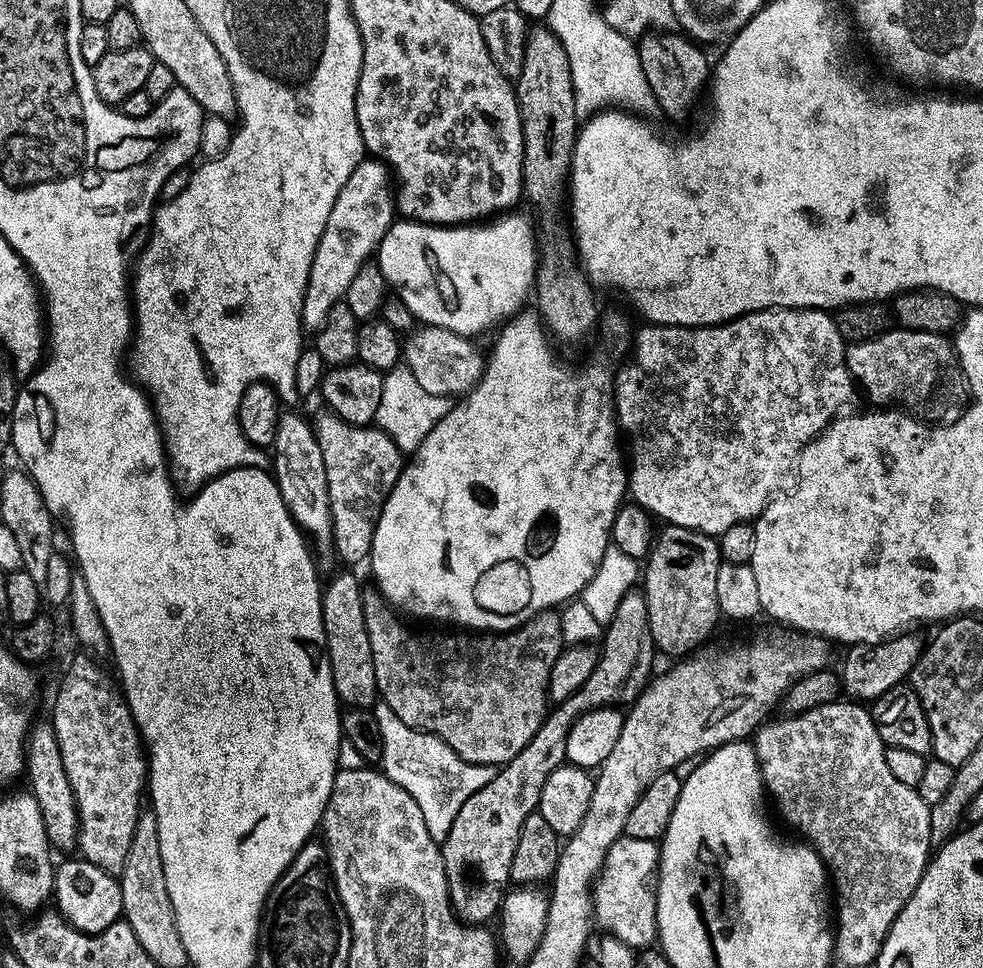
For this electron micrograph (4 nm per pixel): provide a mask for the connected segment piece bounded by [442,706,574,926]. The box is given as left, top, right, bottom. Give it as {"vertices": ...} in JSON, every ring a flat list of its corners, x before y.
{"vertices":[[564,706,553,707,551,711,549,711,548,715,544,717,544,724,538,730,538,734,535,738,531,740,530,743,527,744,525,748,523,748,523,750,521,750,520,753,512,759,511,762,503,765,503,767,497,771,496,776,494,778,490,778,490,782,486,782,486,786,482,786,482,790,478,790,474,794,470,794,470,798,466,798,466,802,462,802,462,810,458,810,458,814,454,818,454,826,450,826,448,837,442,841,445,874,448,879,448,901,452,904,453,912,455,912,465,924,480,926,485,922,488,922,484,920,490,919,491,916,493,919,493,917,499,913,502,897,506,892,504,883,507,885,510,880,510,862,514,858,514,846,518,846,518,834,522,830,523,822,525,822,528,815,537,811,540,803,540,795,542,794,542,786,546,782,548,775,550,775,555,768,561,767,566,760,564,754,564,740,568,736,569,727,574,719,573,713,568,713,566,709,567,707]]}

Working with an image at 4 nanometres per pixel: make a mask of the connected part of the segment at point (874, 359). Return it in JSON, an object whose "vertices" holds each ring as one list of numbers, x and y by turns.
{"vertices":[[896,326,882,333,881,336,876,336,873,340,857,340,849,343,846,348,846,362,853,385,857,389,864,388,865,394,876,403,873,405,891,405,888,403,899,398,901,388,904,393,900,396,899,407,918,420,940,422,945,417,952,418,957,415,958,406,956,408,955,402,948,400,948,394,953,392,957,382,959,384,962,373,956,359,956,351,947,335]]}

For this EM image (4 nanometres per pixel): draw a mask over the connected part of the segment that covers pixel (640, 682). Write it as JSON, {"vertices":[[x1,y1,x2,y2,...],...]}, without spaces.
{"vertices":[[633,590,627,592,622,598,622,602,618,602,618,610,614,610,614,618,603,629,604,632,604,648,600,652,600,661,596,663,596,668,590,674,590,678,586,678,586,682,581,686,579,692,566,701,567,707,573,708,573,713,579,714,590,708,599,708,607,705,609,702,620,702,616,700,627,700,632,702,641,693,641,689,648,684,650,677,653,675,652,663,658,659,656,651,656,643,652,641,650,634,650,618,646,610,646,598,643,591]]}

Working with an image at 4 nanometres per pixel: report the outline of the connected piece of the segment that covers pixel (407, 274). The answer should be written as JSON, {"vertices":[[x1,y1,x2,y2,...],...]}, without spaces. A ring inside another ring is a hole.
{"vertices":[[516,214,501,215,483,226,441,226,439,224,421,224,405,219,393,223,392,227,384,235,384,240,378,246,378,252,380,252,378,263,380,273,384,275,385,285,404,303,413,317,417,316,420,319,419,323,421,325,430,328,445,328,451,332,457,332,460,336,469,338,476,338,479,332,486,331,491,324,496,324,495,326,503,325,527,305,524,303,527,302,528,295,533,295,538,271,538,240,537,237,532,237,532,224,524,216,512,215]]}

